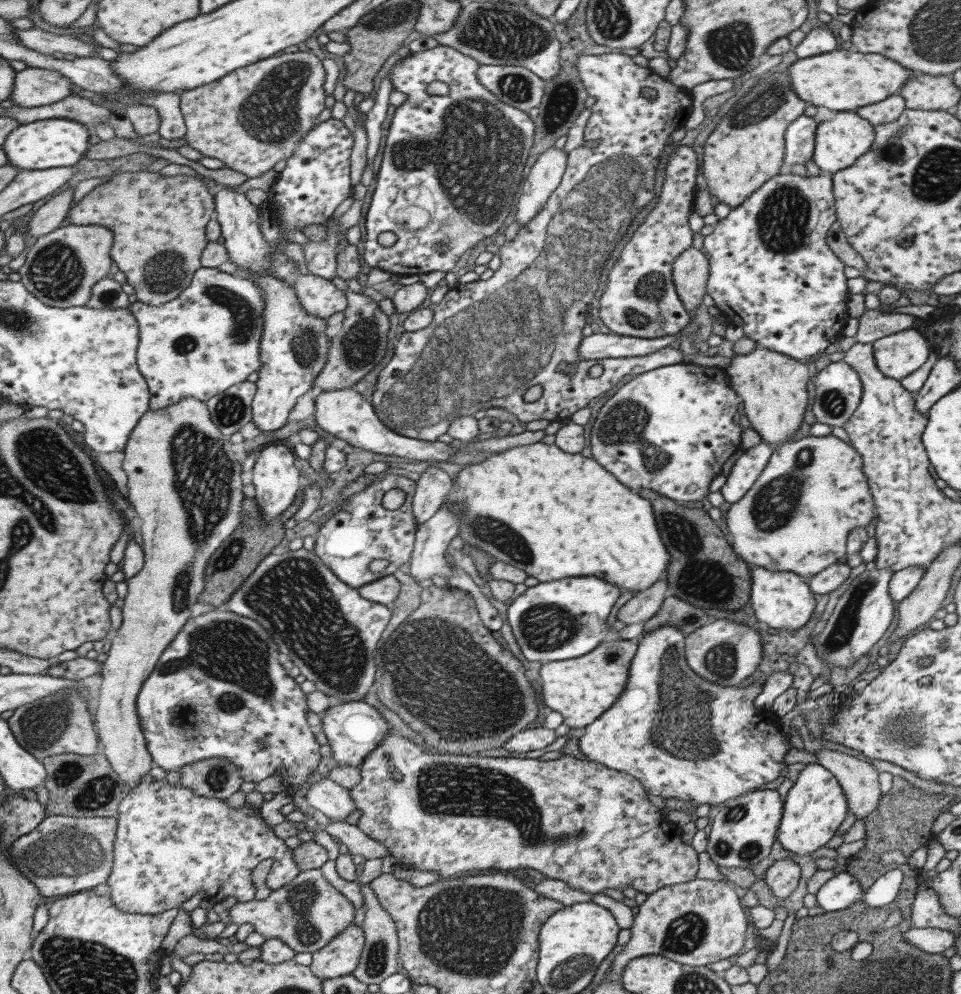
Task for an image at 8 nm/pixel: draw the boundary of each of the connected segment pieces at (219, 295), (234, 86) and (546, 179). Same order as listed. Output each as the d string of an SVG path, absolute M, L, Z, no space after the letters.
M204 267L194 270L186 288L169 302L149 306L132 300L127 309L137 323L138 343L135 360L139 374L148 386L148 410L171 406L179 398L188 396L205 402L233 384L245 381L248 374L258 370L263 301L260 288L249 279Z
M296 51L293 53L283 53L280 56L264 58L263 60L254 62L254 64L232 70L225 74L223 78L219 78L219 80L211 82L211 84L197 86L197 88L193 88L193 90L183 90L183 92L179 93L180 113L185 125L185 134L182 138L189 148L197 150L197 152L200 152L204 157L220 160L225 168L231 168L231 170L235 170L235 172L241 172L241 174L244 174L247 178L261 176L261 174L267 172L267 170L271 170L279 160L286 160L287 157L291 156L297 143L307 134L308 130L317 123L319 112L326 107L324 103L325 94L322 88L324 78L325 73L323 72L323 67L321 67L321 61L319 61L315 55L305 51Z
M548 148L531 166L517 198L515 222L521 227L533 219L556 189L566 165L563 149Z

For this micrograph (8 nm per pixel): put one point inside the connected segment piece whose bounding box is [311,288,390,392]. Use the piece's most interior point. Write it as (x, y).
(359, 345)

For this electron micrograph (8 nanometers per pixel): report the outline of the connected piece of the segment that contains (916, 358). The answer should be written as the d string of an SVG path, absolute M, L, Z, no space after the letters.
M905 329L874 340L872 357L881 374L900 381L925 362L929 346L929 340L916 329Z

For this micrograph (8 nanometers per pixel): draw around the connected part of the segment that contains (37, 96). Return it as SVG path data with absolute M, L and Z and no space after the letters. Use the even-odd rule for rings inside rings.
M25 67L16 72L9 100L15 107L35 108L70 96L71 80L53 69Z

